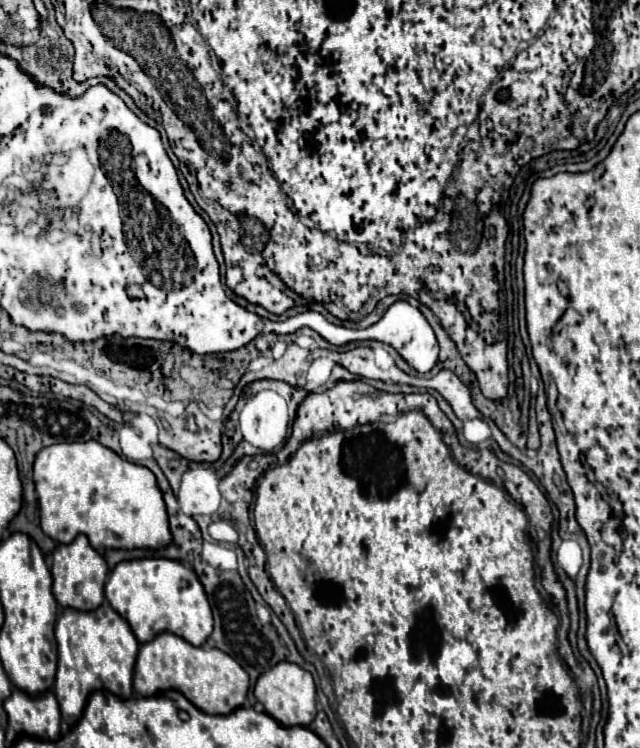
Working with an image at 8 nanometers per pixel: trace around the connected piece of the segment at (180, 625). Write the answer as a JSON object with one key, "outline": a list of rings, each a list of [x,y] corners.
{"outline":[[[144,557],[120,561],[106,583],[106,601],[122,615],[140,643],[150,641],[162,631],[174,633],[192,645],[204,645],[212,633],[212,609],[204,585],[190,565],[166,557]]]}

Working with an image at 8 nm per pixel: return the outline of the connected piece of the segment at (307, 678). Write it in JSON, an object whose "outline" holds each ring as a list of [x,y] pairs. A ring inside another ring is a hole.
{"outline":[[[282,661],[274,665],[268,673],[262,673],[254,685],[254,697],[264,705],[264,711],[272,715],[280,725],[304,725],[308,727],[310,721],[316,717],[316,685],[308,671],[298,667],[296,663]]]}

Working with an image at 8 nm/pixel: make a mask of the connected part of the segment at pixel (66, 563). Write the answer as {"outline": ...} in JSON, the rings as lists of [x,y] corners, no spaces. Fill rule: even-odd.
{"outline":[[[78,535],[68,545],[58,545],[52,553],[52,577],[54,577],[54,597],[62,607],[72,607],[80,611],[98,609],[104,601],[104,583],[108,575],[108,565],[104,557],[90,545],[86,535]]]}

